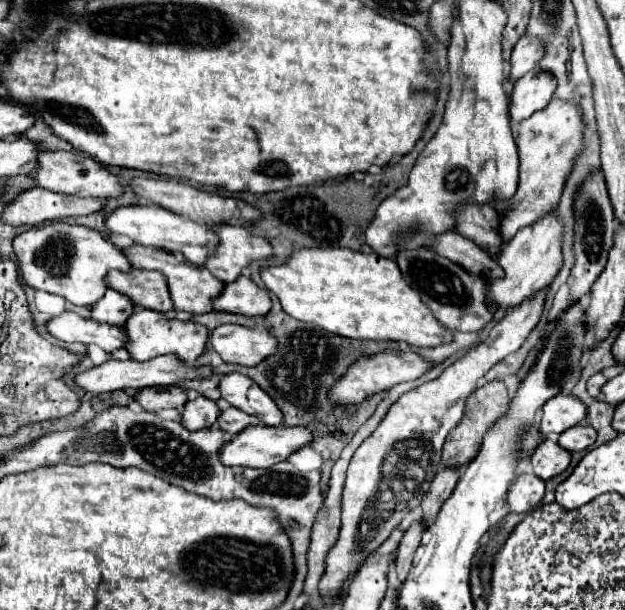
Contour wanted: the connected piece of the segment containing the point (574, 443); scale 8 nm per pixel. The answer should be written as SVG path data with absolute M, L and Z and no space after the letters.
M582 423L582 425L574 425L570 429L566 429L560 437L558 443L560 447L568 449L568 451L584 451L588 447L592 447L596 441L596 429L592 429L590 425Z

